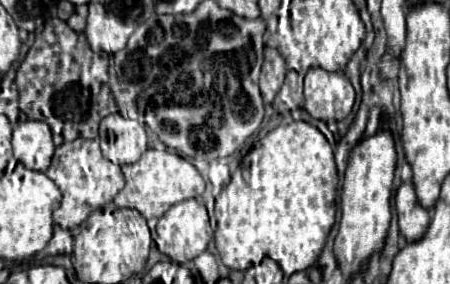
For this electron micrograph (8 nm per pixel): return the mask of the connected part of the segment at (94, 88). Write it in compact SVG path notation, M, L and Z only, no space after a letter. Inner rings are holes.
M50 19L34 41L16 71L16 85L20 93L20 111L24 111L28 119L46 121L56 135L56 145L60 145L64 123L76 123L80 137L96 139L100 121L118 111L108 87L108 55L94 53L84 33L72 31L60 19Z

